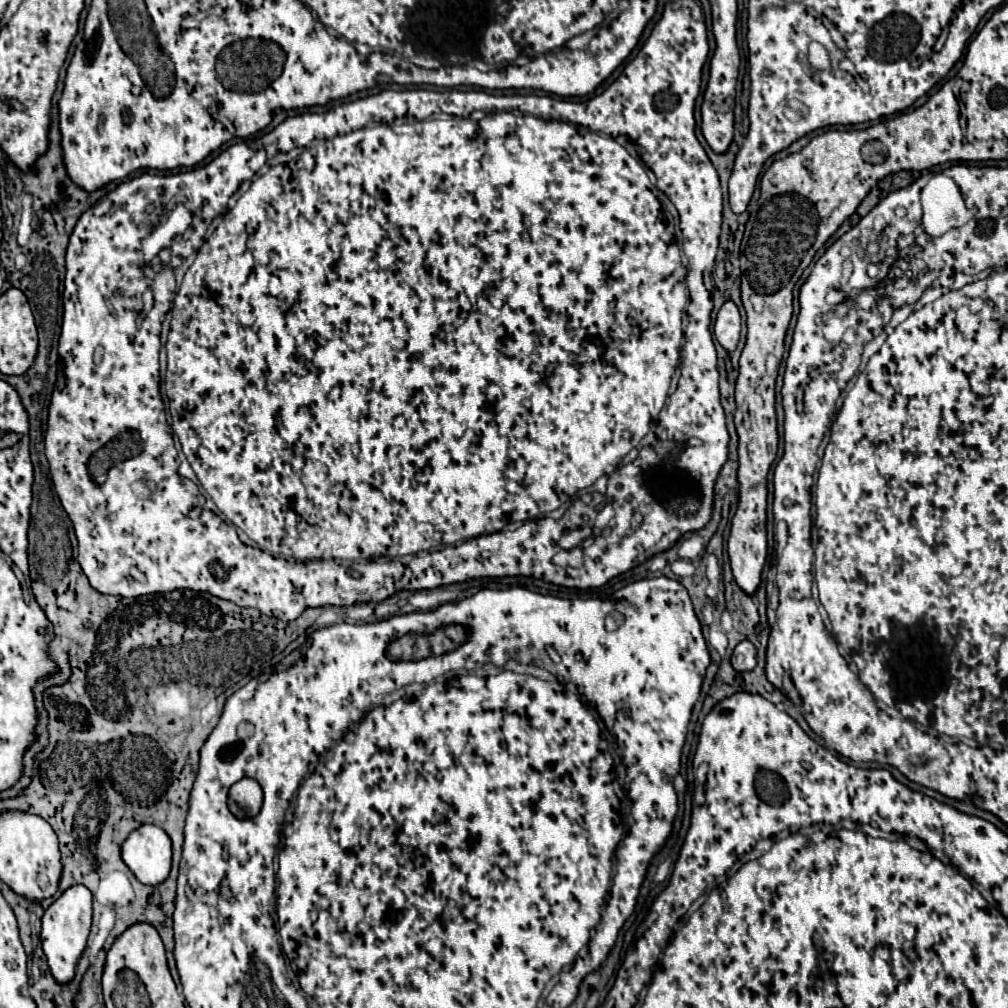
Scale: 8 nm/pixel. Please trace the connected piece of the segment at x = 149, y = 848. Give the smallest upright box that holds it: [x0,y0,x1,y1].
[121,824,171,884]

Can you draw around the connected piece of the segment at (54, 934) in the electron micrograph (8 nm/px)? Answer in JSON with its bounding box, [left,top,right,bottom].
[41,886,93,984]

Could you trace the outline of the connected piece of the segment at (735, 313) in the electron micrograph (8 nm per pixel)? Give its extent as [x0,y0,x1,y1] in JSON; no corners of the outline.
[713,300,741,352]

